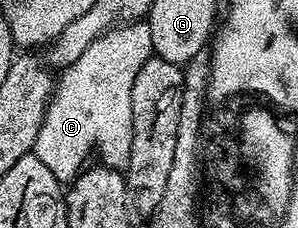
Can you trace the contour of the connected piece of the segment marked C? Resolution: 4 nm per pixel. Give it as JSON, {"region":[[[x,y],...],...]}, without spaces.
{"region":[[[145,22],[123,24],[108,28],[87,50],[83,50],[80,58],[75,58],[71,67],[60,73],[53,89],[53,95],[46,107],[42,128],[38,132],[35,154],[51,174],[62,182],[69,182],[82,171],[85,159],[97,151],[101,155],[100,163],[107,168],[123,170],[131,158],[131,134],[133,119],[131,118],[131,86],[135,86],[135,74],[143,70],[143,62],[154,55],[151,31]]]}

